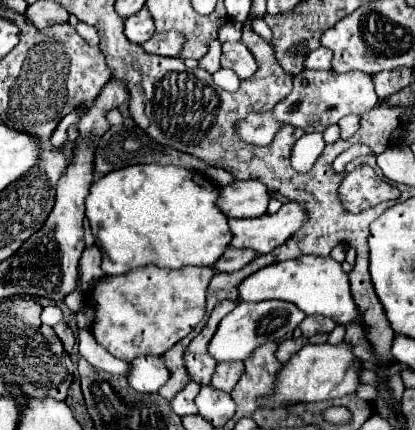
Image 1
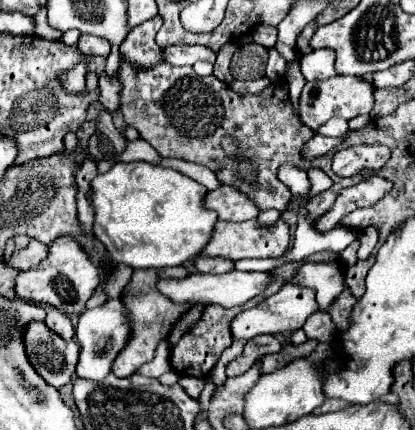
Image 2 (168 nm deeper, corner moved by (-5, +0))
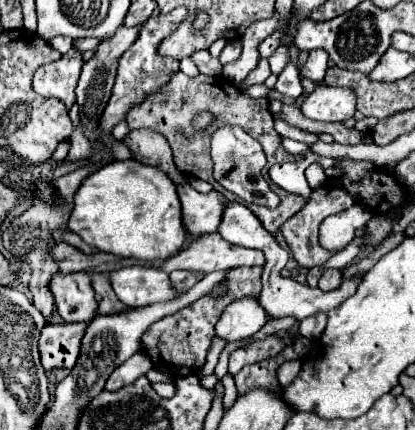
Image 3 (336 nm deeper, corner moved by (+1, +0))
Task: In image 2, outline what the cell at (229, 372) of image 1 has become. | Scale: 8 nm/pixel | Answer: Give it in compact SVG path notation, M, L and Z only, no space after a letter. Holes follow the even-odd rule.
M270 334L256 336L254 340L250 340L250 342L246 344L244 352L242 352L236 360L232 360L232 362L228 364L228 368L226 368L228 378L234 378L234 376L244 374L248 368L254 366L254 362L256 362L258 358L262 358L262 356L266 356L266 354L280 352L280 348L282 348L282 344L280 344L274 336L270 336Z

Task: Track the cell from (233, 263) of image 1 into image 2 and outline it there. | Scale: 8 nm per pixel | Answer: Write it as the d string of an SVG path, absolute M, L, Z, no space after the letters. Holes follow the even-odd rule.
M196 258L194 268L196 272L202 272L202 274L224 274L234 270L234 262L224 258Z

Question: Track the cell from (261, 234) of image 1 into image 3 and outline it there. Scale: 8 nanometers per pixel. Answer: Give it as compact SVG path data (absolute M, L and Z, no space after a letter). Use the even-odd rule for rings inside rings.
M218 232L200 234L190 242L188 248L180 250L170 260L162 262L158 268L170 274L172 270L192 270L210 274L214 270L226 270L236 266L264 266L266 258L262 250L244 248L222 240Z

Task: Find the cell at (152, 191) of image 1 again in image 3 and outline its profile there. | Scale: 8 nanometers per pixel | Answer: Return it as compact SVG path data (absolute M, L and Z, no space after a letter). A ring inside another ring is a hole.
M116 160L90 174L74 196L68 228L88 246L138 262L164 262L178 254L188 238L176 184L156 166Z

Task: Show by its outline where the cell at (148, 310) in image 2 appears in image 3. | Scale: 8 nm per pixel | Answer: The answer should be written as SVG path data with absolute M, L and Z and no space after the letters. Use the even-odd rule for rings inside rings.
M140 350L140 352L136 352L134 356L130 356L122 366L118 366L118 368L110 374L110 378L108 378L108 382L106 382L106 388L118 390L118 388L122 388L122 386L126 386L126 384L132 384L138 376L146 374L152 366L154 366L152 360Z

